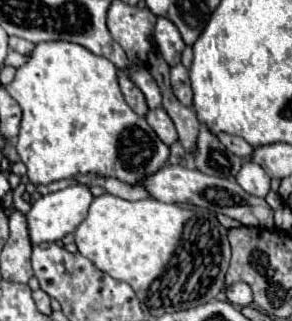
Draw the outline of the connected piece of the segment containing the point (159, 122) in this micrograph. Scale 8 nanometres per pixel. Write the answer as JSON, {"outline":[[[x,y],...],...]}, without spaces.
{"outline":[[[155,108],[155,110],[149,110],[145,120],[149,122],[149,126],[155,130],[155,134],[167,144],[171,146],[175,140],[177,140],[177,130],[171,122],[171,118],[167,116],[167,112],[163,108]]]}

